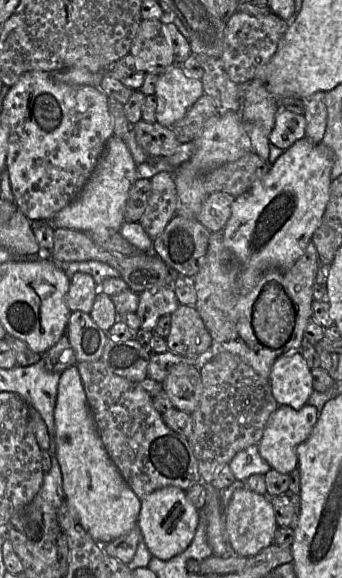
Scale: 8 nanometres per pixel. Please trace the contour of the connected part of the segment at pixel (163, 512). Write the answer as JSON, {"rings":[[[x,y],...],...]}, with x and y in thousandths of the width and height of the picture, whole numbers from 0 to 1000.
{"rings":[[[488,841],[462,846],[412,865],[412,881],[401,898],[401,912],[415,924],[415,938],[430,945],[447,964],[494,969],[535,955],[561,938],[582,905],[585,884],[550,865],[538,848]]]}

